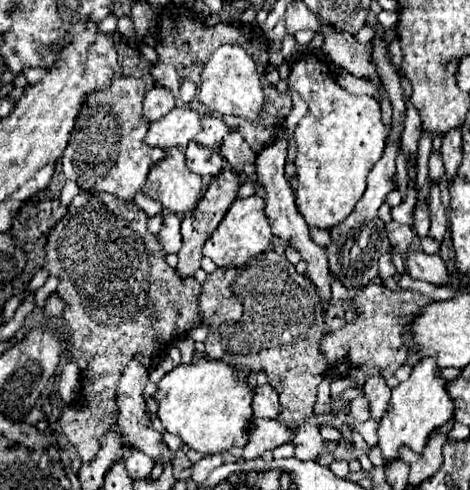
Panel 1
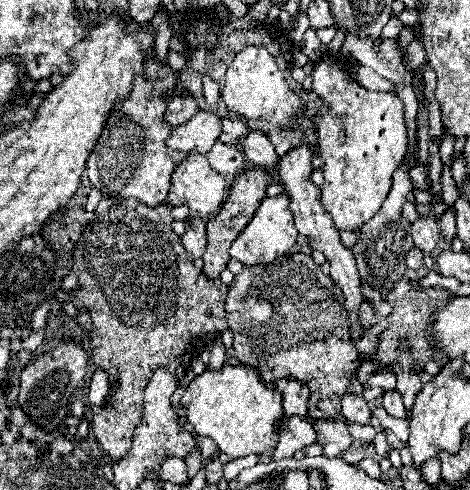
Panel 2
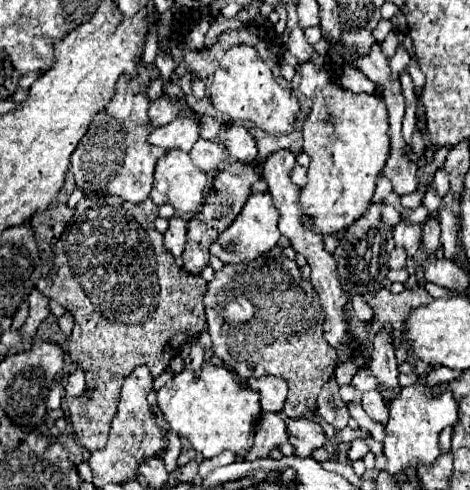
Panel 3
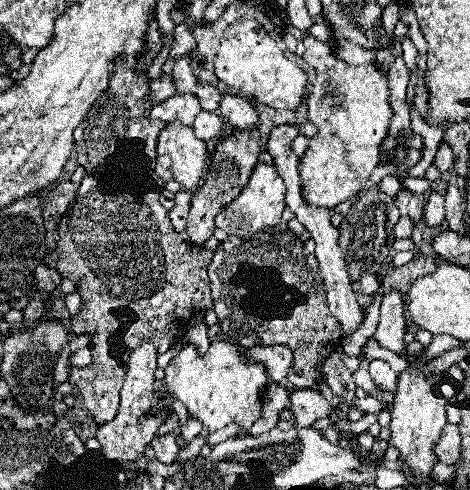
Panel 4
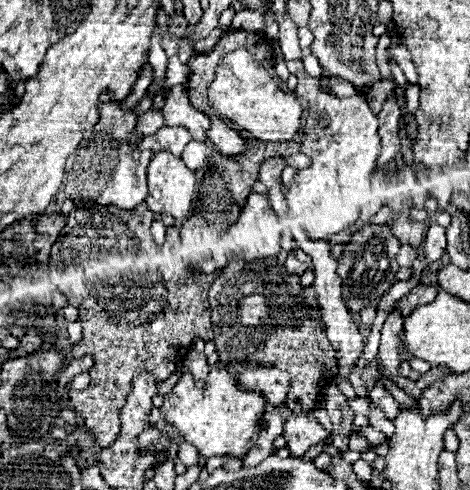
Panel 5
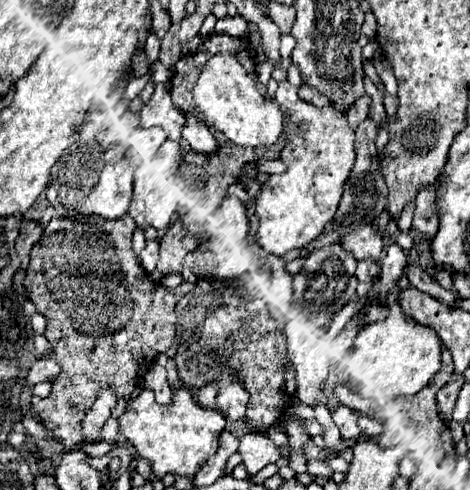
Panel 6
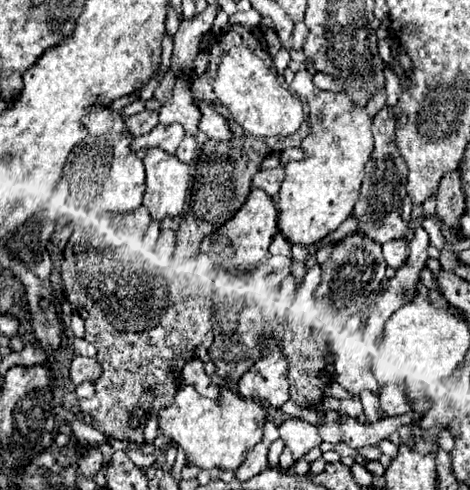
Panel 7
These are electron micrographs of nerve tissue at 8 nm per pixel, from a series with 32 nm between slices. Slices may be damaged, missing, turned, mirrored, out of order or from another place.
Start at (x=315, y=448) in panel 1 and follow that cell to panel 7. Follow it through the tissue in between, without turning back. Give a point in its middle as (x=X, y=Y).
(x=302, y=437)

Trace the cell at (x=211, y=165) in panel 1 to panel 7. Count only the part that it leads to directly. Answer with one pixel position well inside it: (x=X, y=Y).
(x=188, y=151)

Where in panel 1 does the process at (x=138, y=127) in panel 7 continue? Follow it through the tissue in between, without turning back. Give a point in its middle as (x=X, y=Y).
(x=159, y=101)

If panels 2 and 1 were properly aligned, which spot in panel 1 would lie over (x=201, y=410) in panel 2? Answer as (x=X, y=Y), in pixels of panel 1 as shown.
(x=171, y=409)

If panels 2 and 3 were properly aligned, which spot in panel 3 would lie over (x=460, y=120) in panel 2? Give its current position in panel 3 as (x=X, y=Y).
(x=446, y=124)

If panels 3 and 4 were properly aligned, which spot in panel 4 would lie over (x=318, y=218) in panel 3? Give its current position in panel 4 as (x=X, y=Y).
(x=322, y=188)

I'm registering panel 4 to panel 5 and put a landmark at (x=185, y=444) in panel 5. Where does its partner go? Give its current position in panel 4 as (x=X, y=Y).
(x=187, y=418)

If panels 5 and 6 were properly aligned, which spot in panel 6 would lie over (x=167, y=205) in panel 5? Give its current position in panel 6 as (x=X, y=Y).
(x=150, y=213)

